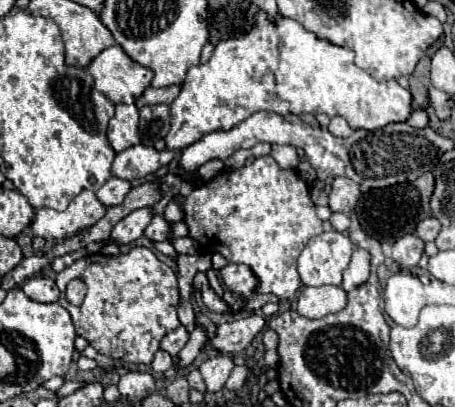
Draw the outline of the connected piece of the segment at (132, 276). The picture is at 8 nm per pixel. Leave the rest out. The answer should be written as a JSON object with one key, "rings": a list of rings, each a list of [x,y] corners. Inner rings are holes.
{"rings":[[[135,246],[121,256],[89,254],[57,274],[57,286],[61,290],[59,304],[71,314],[77,336],[87,338],[99,354],[109,358],[151,364],[163,336],[181,324],[177,318],[177,274],[149,248]],[[73,278],[83,278],[87,284],[87,296],[81,306],[73,306],[65,298],[65,286]]]}

